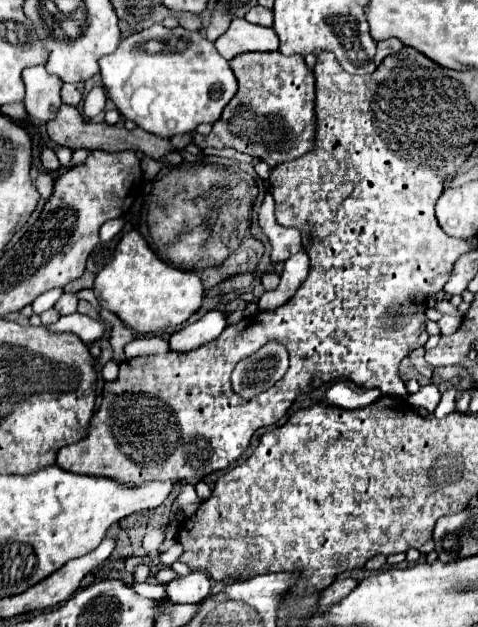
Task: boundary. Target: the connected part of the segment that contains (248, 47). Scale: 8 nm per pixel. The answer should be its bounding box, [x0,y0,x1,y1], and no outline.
[214,20,278,60]

